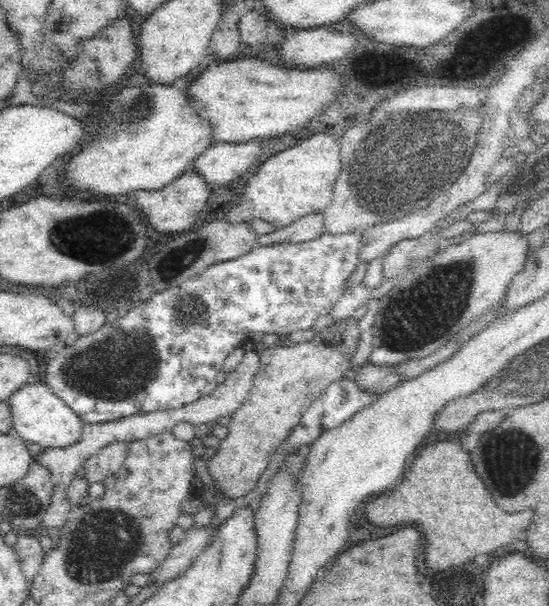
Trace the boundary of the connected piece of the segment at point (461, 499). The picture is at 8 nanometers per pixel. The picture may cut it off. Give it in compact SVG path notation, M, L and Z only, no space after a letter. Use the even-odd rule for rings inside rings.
M462 438L439 441L425 446L413 459L409 471L385 495L365 500L365 513L375 525L397 525L409 521L425 529L427 565L443 571L451 565L461 565L475 555L495 551L519 537L528 528L531 508L523 513L505 513L489 495L485 483L475 471L471 451L462 447ZM407 497L407 499L405 499Z

